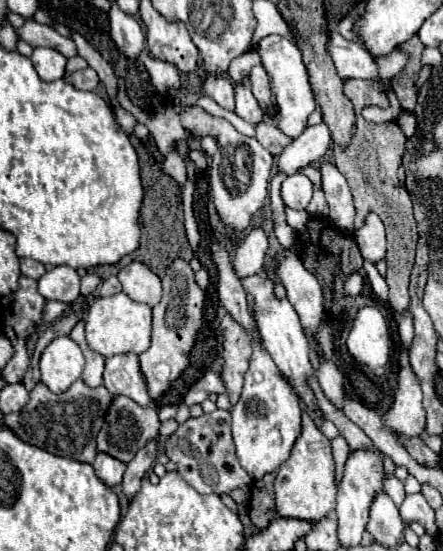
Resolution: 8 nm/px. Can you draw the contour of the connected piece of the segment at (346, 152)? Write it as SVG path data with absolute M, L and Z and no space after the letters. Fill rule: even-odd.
M348 79L344 83L344 93L346 97L352 99L354 109L356 109L356 133L350 139L350 145L340 147L334 145L334 159L338 171L346 177L350 191L354 195L354 207L356 207L356 219L354 225L362 225L364 217L368 211L376 211L384 225L386 225L386 237L388 237L388 253L386 253L386 283L390 287L388 303L394 309L394 313L402 315L408 305L410 305L410 269L414 267L414 251L418 243L418 229L414 221L414 209L410 195L402 185L398 185L398 167L402 163L402 153L406 149L406 137L402 129L398 127L396 121L386 121L386 123L372 123L362 117L362 109L368 105L378 105L378 107L388 107L388 99L384 93L380 93L374 83L368 81L358 81L358 79Z

